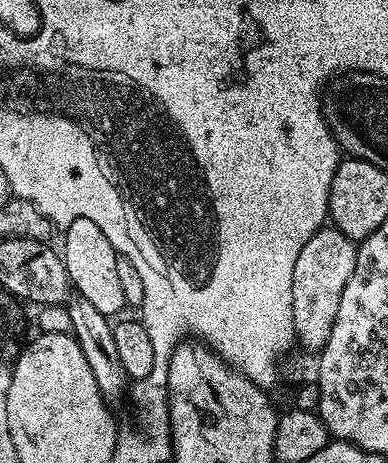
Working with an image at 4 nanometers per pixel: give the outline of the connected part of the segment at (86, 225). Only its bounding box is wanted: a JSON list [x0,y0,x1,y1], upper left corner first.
[61,219,128,316]

